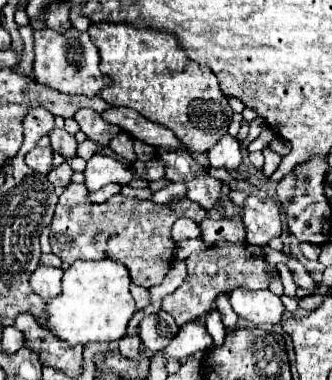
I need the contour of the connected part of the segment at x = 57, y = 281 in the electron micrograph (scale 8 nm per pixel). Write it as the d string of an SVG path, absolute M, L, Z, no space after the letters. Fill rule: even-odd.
M39 266L31 274L31 288L35 290L35 294L39 294L45 300L57 298L61 294L61 276L63 276L61 268Z

